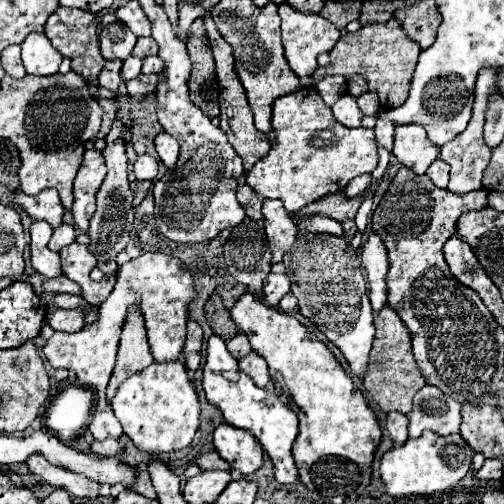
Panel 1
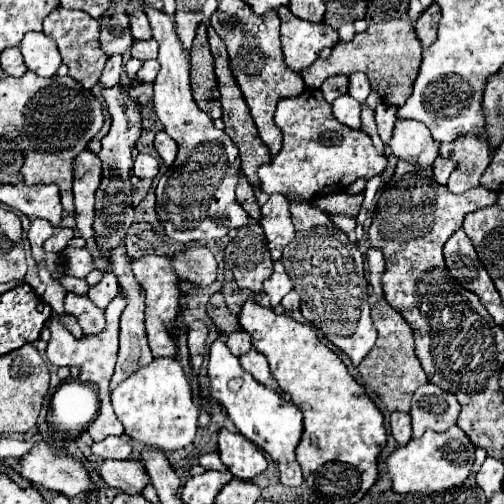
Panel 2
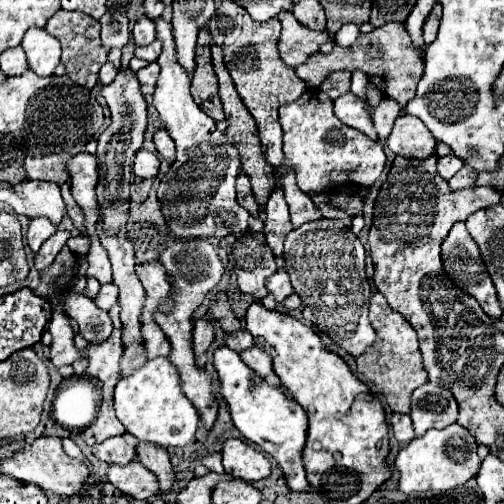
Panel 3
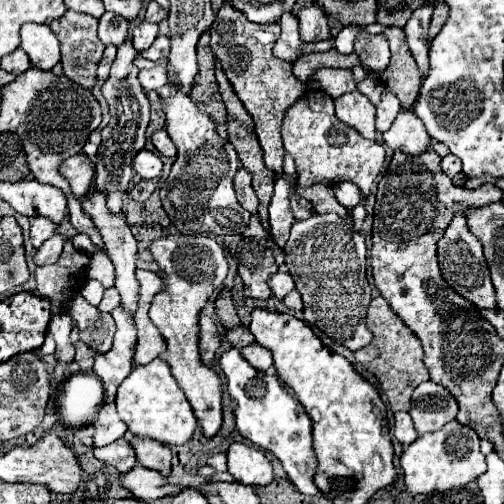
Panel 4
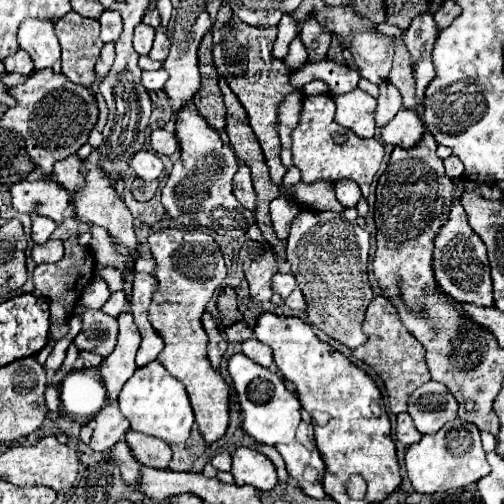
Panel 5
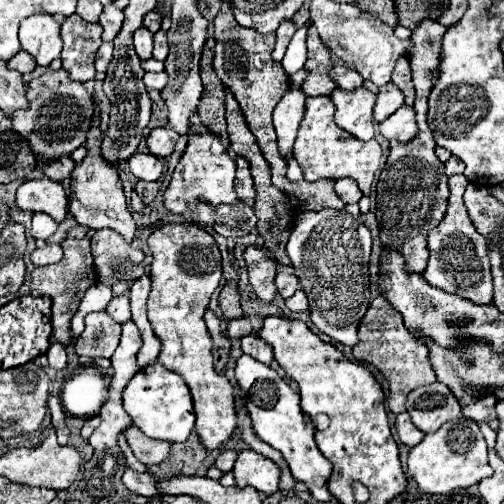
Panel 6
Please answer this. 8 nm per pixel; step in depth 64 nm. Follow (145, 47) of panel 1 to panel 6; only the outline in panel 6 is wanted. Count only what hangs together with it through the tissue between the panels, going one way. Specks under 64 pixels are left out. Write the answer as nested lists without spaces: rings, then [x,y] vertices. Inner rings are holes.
[[[158,30],[154,34],[154,58],[156,60],[166,60],[168,56],[168,42],[166,42],[166,32]]]

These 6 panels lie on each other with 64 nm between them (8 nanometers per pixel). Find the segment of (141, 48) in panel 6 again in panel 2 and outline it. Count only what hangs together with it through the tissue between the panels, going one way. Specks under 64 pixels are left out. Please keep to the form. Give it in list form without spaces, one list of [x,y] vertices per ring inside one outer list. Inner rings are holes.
[[[138,8],[130,16],[130,30],[132,30],[134,40],[150,40],[152,38],[152,28],[150,28],[150,22],[148,22],[142,8]]]

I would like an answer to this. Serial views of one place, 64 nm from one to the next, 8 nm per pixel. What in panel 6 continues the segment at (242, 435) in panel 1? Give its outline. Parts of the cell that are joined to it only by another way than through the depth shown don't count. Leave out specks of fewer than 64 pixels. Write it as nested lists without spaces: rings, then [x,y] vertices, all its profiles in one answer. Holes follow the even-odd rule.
[[[254,450],[240,452],[232,472],[236,476],[238,488],[252,486],[258,492],[264,492],[266,496],[278,492],[280,488],[280,468]]]

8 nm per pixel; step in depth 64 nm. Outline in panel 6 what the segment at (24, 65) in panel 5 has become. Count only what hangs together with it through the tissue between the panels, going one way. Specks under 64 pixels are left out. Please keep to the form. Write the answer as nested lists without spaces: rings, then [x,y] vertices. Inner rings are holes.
[[[20,50],[14,58],[8,60],[8,68],[18,70],[18,72],[22,72],[22,74],[28,74],[28,72],[32,72],[32,70],[36,68],[36,60],[34,60],[28,52]]]

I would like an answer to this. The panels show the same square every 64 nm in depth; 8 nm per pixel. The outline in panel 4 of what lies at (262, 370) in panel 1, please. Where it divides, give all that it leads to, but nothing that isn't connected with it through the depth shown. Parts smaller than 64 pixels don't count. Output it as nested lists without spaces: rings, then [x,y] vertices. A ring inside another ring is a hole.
[[[252,342],[242,348],[242,356],[258,370],[268,370],[272,366],[272,352],[258,342]]]

